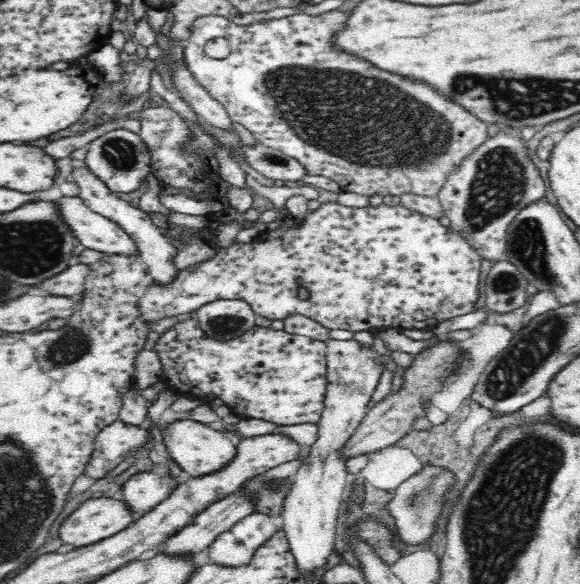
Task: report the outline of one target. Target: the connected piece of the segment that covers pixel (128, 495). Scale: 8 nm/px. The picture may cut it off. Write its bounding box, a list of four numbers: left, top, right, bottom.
[121,472,177,518]

